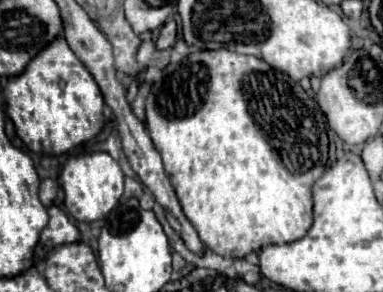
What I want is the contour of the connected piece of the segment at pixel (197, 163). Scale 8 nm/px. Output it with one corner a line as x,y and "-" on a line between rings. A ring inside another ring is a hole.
218,49
218,51
192,51
188,57
184,57
178,65
168,65
162,69
162,75
152,83
150,93
146,97
146,129
154,141
156,151
162,157
164,163
164,171
176,191
176,197
184,209
184,215
188,217
188,221
194,225
194,229
198,231
202,243
224,257
244,257
252,251
258,251
264,245
276,243
292,243
300,237
306,235
306,231
312,225
312,193
310,193
310,185
324,173
324,163
328,161
328,135
326,135
326,119
324,113
320,111
318,103
314,99
308,97
308,93
294,83
288,75
272,69
268,63
264,63
258,57
252,55
240,55
240,53
232,53
228,49
-
274,93
280,93
280,113
278,107
266,105
272,103
272,99
276,99

